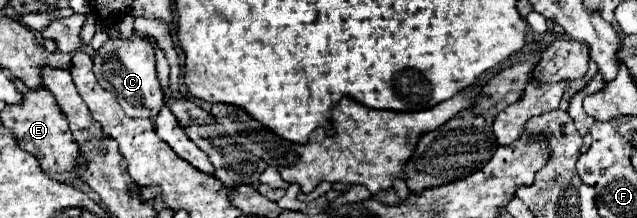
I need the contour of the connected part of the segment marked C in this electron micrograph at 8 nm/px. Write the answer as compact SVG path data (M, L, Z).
M130 35L128 39L122 37L110 37L94 55L94 75L102 89L110 91L124 113L128 117L154 117L160 111L160 105L164 103L164 95L160 91L158 79L156 79L156 65L154 65L154 47L150 43L150 37L142 35Z

